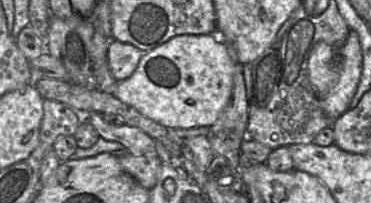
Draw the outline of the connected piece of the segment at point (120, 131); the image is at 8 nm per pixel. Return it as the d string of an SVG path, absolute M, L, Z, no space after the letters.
M98 112L83 114L83 121L88 121L93 125L101 138L121 143L126 151L134 155L157 153L156 141L137 127L125 124L111 125Z

